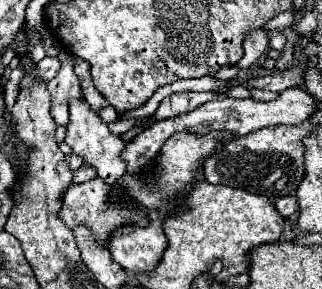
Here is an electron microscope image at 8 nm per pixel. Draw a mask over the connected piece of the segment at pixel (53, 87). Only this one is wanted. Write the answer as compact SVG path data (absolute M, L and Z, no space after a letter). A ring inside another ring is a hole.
M59 52L61 68L57 76L47 82L47 90L51 94L51 114L59 126L65 126L69 122L69 100L85 100L81 94L81 84L77 74L73 72L73 56L69 52Z

